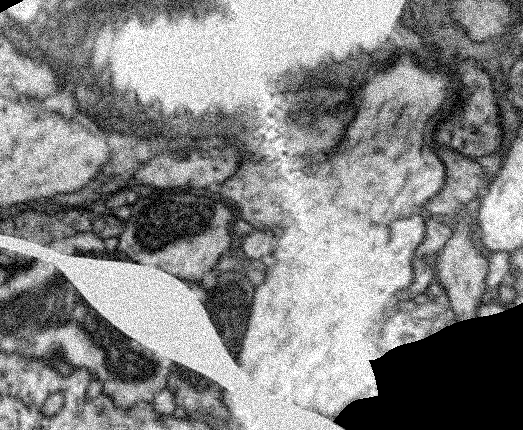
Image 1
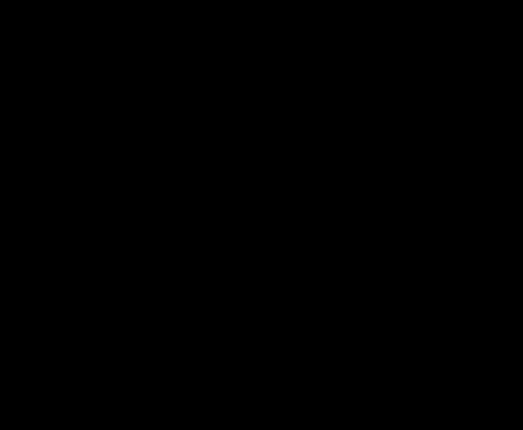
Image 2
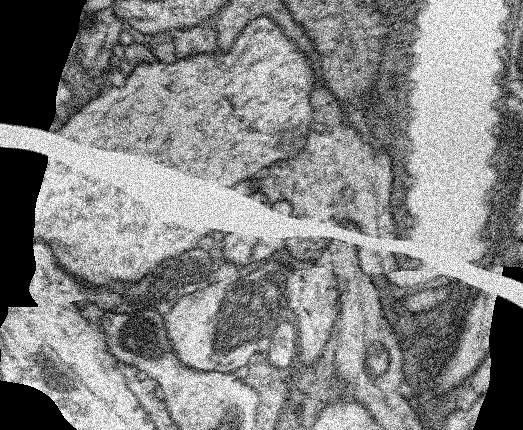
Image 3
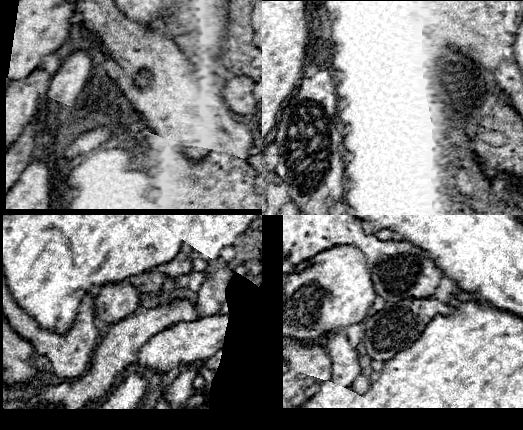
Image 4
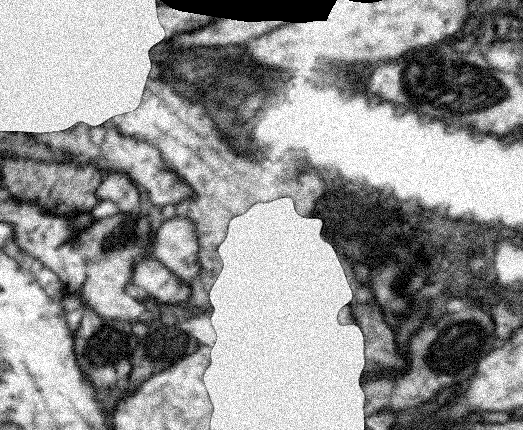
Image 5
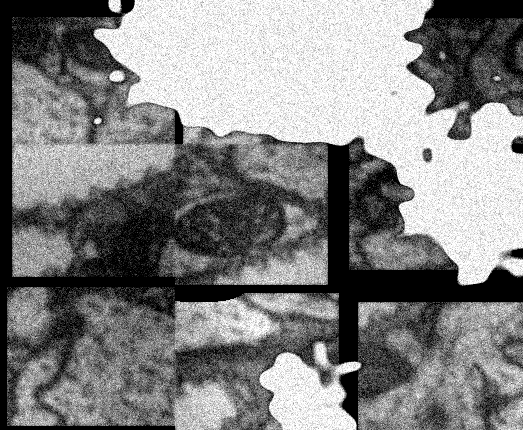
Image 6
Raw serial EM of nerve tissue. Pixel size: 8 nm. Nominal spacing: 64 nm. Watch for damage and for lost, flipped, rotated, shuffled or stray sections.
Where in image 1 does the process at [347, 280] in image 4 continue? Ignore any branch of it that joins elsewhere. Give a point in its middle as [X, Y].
[179, 231]

